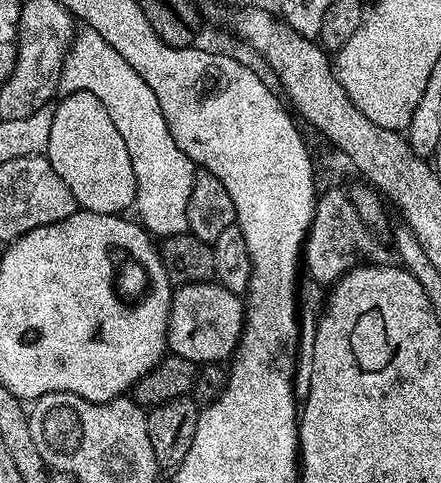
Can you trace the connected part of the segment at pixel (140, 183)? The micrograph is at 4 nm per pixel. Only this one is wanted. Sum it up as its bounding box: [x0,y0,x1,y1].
[59,29,198,237]

